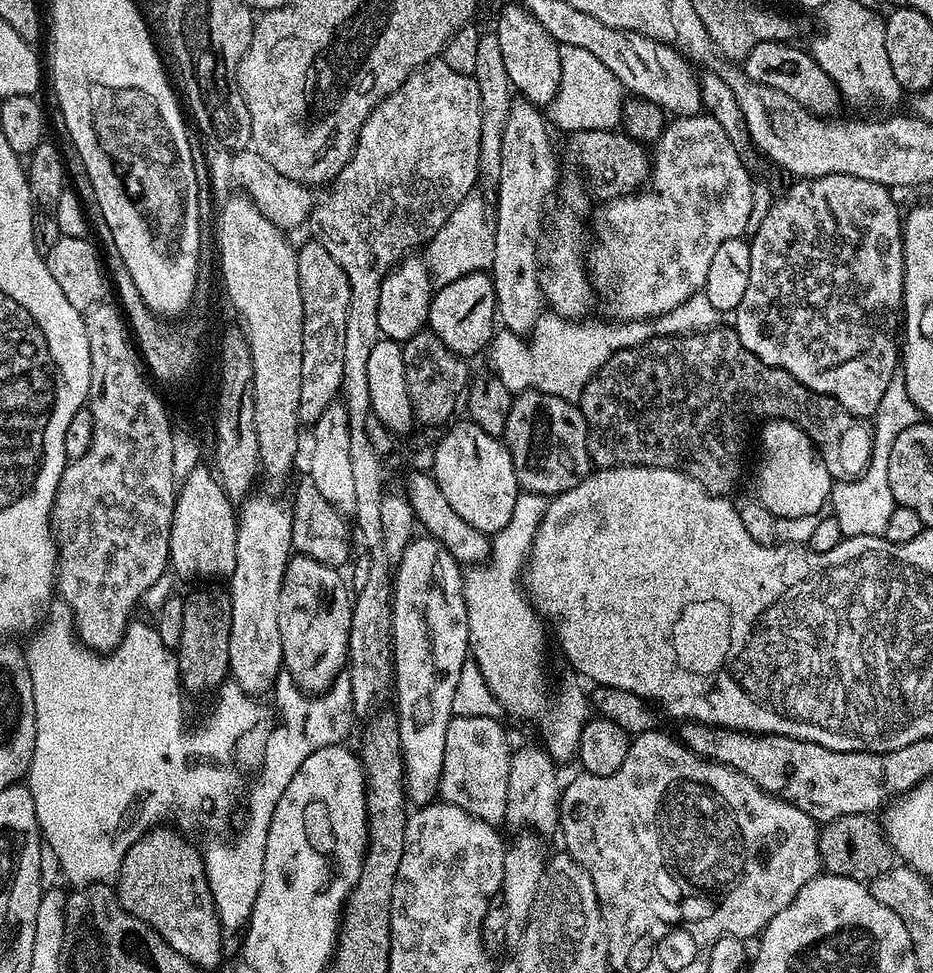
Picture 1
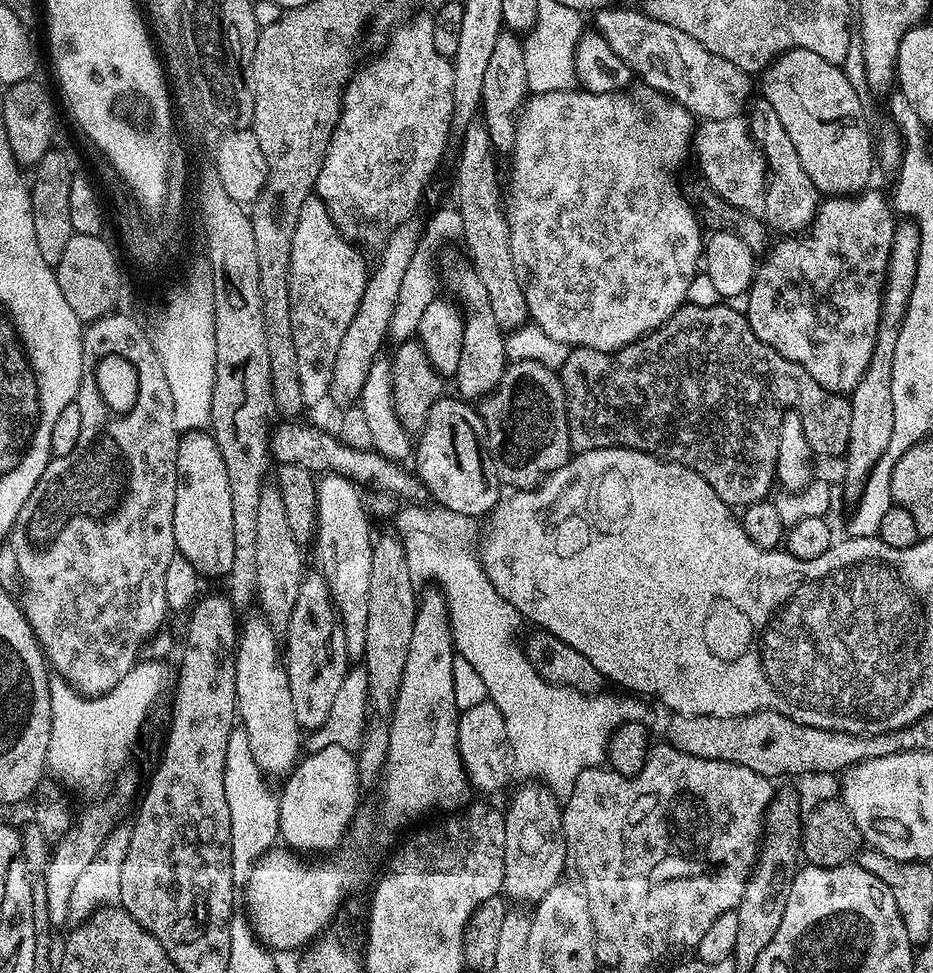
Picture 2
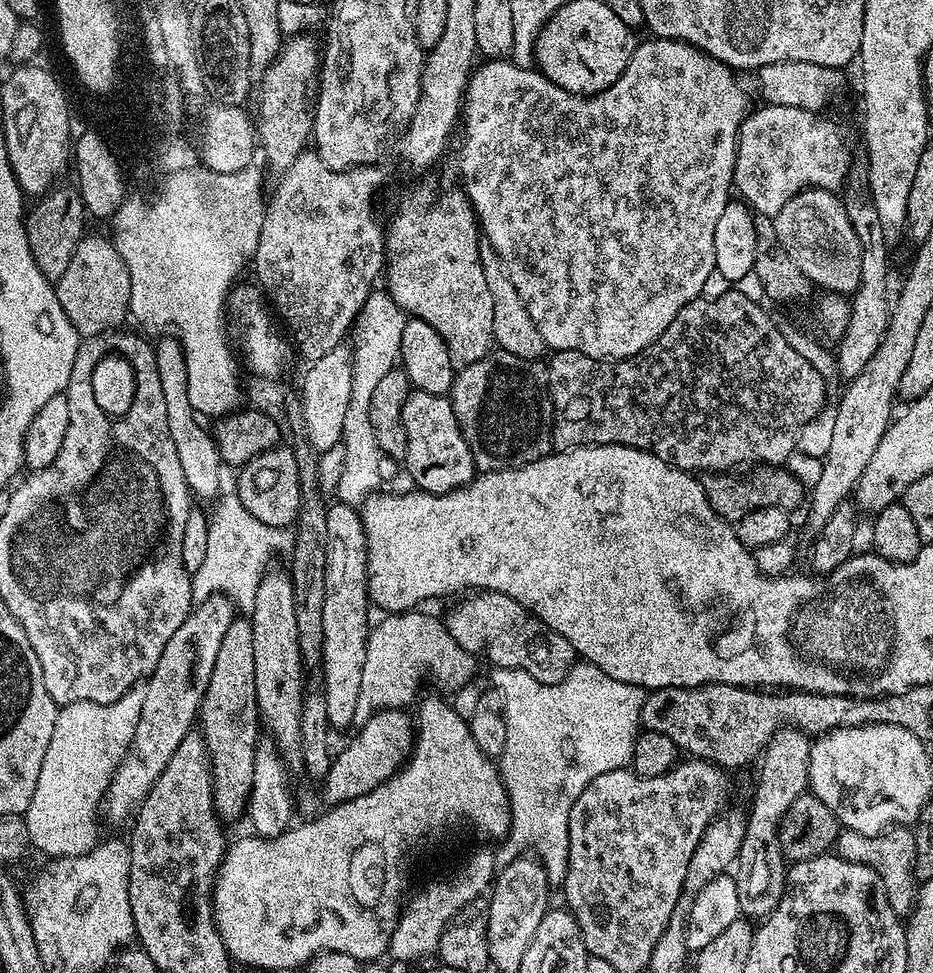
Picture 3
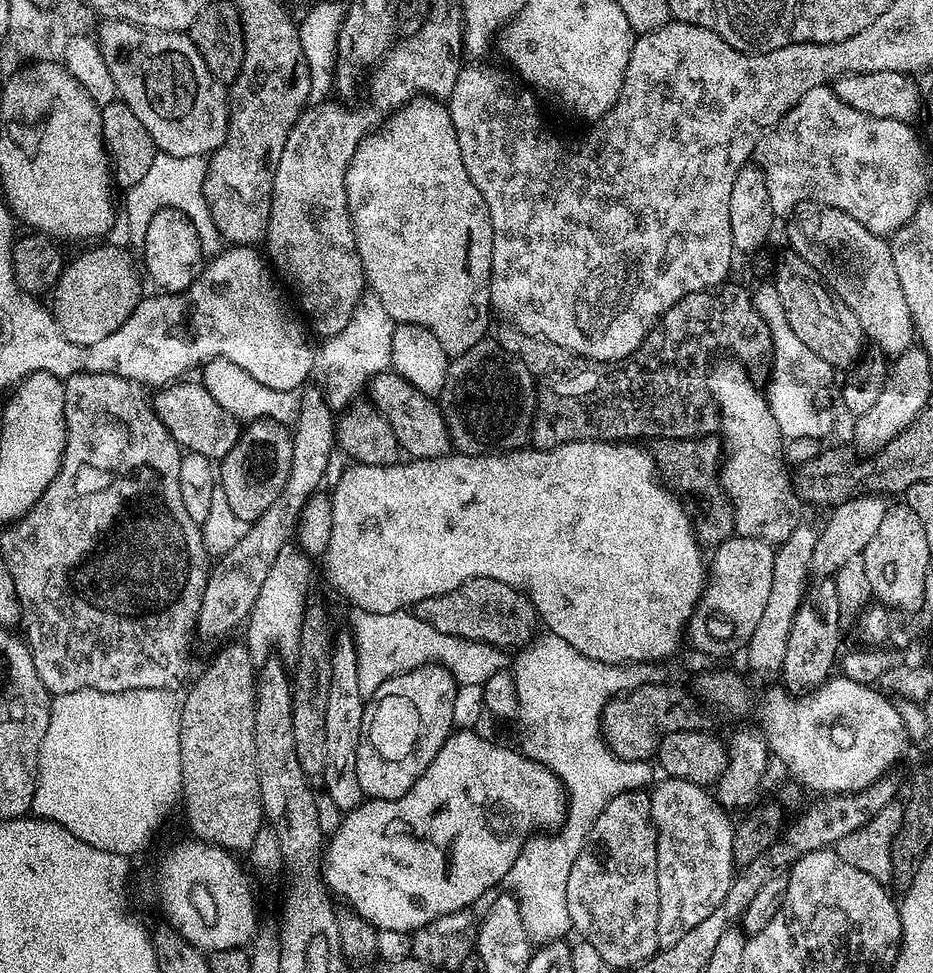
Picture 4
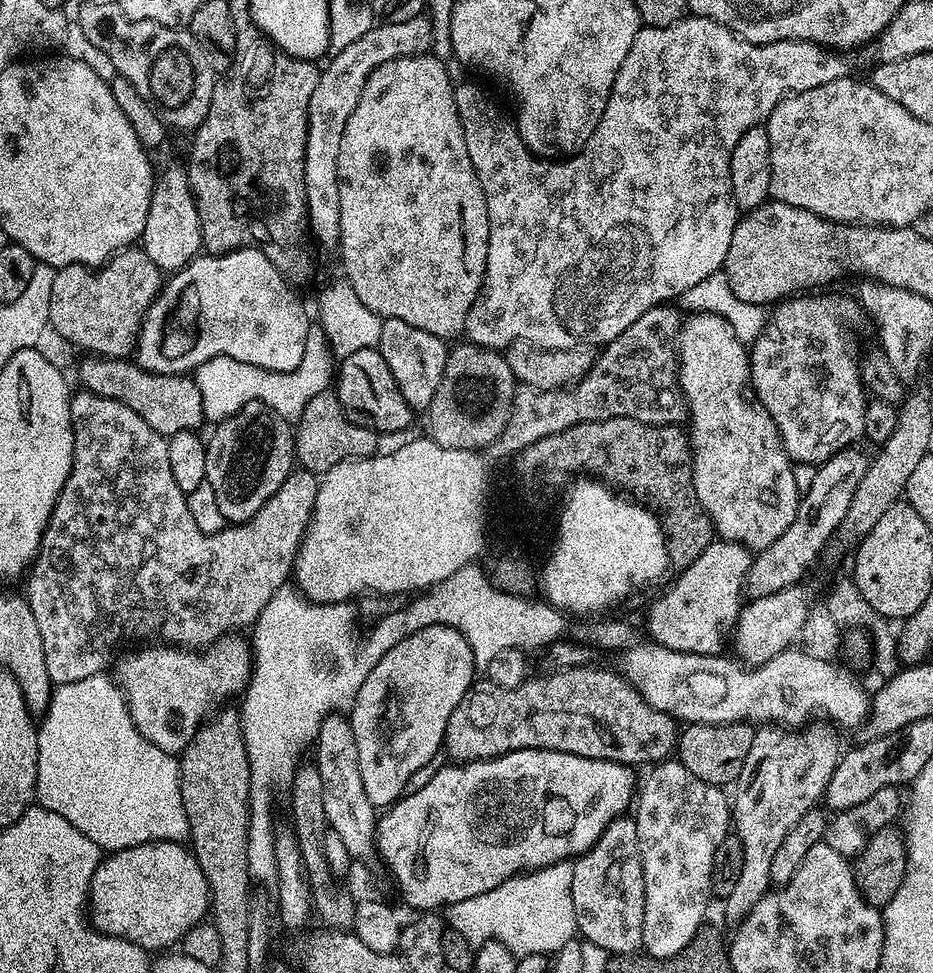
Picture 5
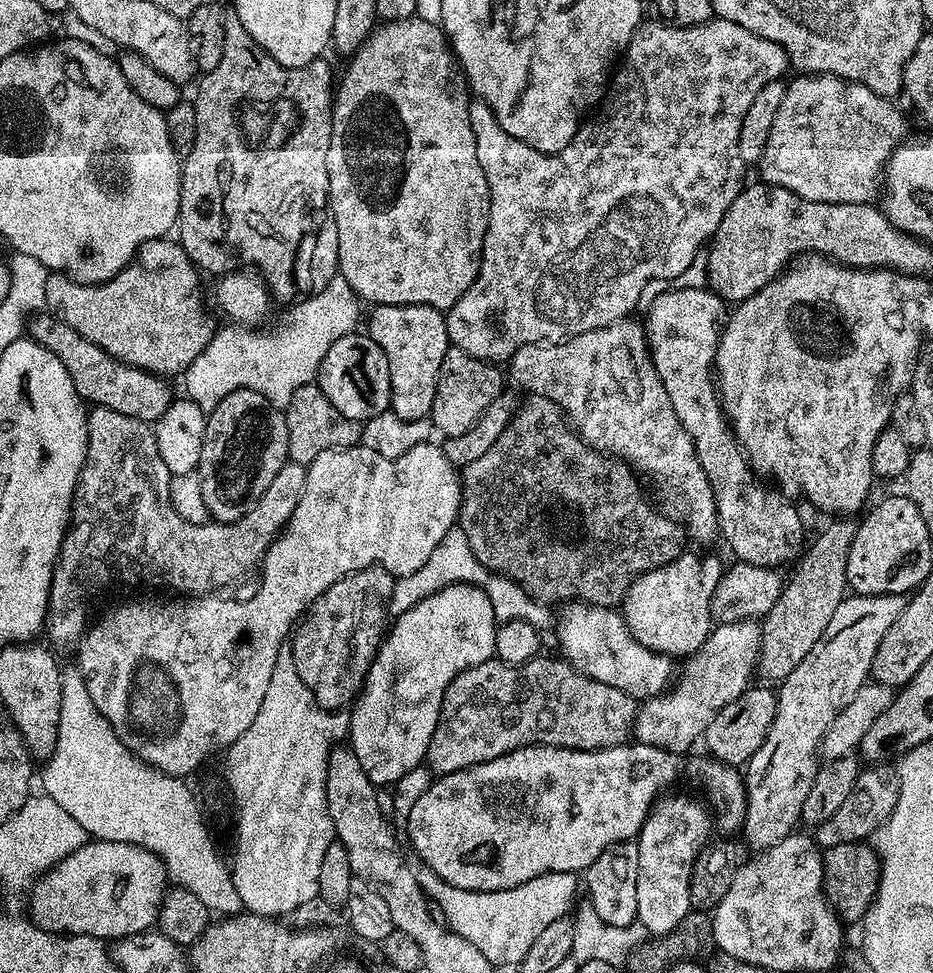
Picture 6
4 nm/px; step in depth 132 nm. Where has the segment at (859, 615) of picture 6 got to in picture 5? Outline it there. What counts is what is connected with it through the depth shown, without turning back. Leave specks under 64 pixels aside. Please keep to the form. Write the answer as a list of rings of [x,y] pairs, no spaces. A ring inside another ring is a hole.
[[[764,726],[759,729],[756,733],[756,737],[754,738],[754,742],[750,746],[750,754],[746,754],[746,766],[742,766],[742,774],[740,775],[739,780],[736,781],[734,785],[734,791],[736,791],[736,800],[734,796],[734,803],[731,805],[730,808],[730,816],[731,819],[734,821],[734,835],[739,838],[739,840],[742,842],[742,874],[738,877],[738,883],[734,885],[734,890],[730,890],[730,894],[726,897],[723,897],[722,904],[724,904],[724,916],[726,919],[729,920],[730,923],[732,923],[732,926],[739,925],[740,921],[743,920],[745,914],[752,909],[753,906],[762,899],[764,896],[764,893],[769,891],[773,887],[772,879],[770,878],[770,866],[774,863],[774,853],[778,851],[778,846],[782,846],[782,838],[786,838],[786,834],[790,834],[790,830],[794,830],[794,826],[798,822],[798,818],[802,818],[802,814],[806,814],[808,811],[810,811],[811,808],[817,807],[823,801],[824,798],[824,791],[826,790],[826,786],[830,782],[830,778],[834,774],[834,770],[836,769],[836,763],[838,763],[839,760],[842,759],[842,747],[840,748],[840,740],[838,737],[835,736],[834,733],[831,732],[833,729],[831,727],[828,728],[810,728],[812,726],[805,727],[803,730],[789,730],[787,727],[784,726]]]

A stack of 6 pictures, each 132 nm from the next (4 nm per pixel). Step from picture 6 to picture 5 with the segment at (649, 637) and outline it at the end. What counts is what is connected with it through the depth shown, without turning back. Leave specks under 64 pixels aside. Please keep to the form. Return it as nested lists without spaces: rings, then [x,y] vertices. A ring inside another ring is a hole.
[[[723,538],[713,539],[653,602],[648,612],[647,635],[661,648],[703,656],[717,655],[723,649],[720,647],[724,644],[724,627],[735,625],[740,617],[753,559],[753,553],[743,544]]]

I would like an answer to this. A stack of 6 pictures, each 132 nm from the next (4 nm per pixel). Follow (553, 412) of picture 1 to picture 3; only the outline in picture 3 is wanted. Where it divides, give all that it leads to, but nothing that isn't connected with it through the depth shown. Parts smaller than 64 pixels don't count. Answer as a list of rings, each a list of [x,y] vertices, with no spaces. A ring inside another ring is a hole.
[[[493,350],[453,375],[450,399],[480,472],[520,468],[523,464],[538,462],[553,451],[554,415],[548,391],[548,369],[543,363]]]

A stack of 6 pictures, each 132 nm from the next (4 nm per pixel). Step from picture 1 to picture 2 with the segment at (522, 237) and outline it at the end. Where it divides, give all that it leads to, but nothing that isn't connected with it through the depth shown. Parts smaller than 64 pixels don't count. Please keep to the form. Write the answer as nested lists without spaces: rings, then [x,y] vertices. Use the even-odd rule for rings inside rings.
[[[503,30],[498,34],[498,42],[491,51],[490,62],[487,63],[482,85],[482,119],[490,134],[490,142],[497,153],[507,153],[516,141],[516,121],[520,115],[524,101],[528,99],[528,83],[526,82],[526,58],[521,39],[513,33]]]

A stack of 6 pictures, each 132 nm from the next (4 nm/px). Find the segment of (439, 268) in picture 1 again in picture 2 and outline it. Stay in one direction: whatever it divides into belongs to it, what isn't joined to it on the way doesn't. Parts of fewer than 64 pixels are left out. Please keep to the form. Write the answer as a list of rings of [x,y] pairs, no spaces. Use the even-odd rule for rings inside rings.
[[[459,207],[440,208],[433,214],[428,225],[425,223],[422,228],[420,240],[414,250],[410,264],[403,275],[402,286],[399,287],[398,298],[394,304],[393,316],[390,318],[387,335],[393,341],[411,340],[416,336],[418,322],[422,322],[422,314],[426,311],[426,306],[437,299],[436,292],[436,255],[440,252],[443,244],[448,244],[451,240],[459,241],[463,237],[462,214]]]

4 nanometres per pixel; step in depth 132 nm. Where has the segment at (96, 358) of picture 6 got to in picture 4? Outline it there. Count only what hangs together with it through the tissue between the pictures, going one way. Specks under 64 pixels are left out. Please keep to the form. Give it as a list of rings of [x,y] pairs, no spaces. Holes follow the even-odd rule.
[[[173,382],[161,387],[156,397],[151,397],[150,403],[156,417],[170,430],[174,442],[181,449],[197,452],[207,456],[209,460],[218,462],[234,448],[242,431],[242,424],[235,416],[228,416],[214,398],[204,389],[203,383],[184,384],[188,382]]]

